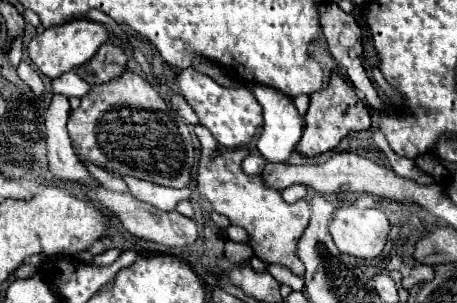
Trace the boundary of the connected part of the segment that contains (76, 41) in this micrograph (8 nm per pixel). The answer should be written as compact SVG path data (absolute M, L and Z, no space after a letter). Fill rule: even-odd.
M72 20L62 26L46 28L42 34L34 36L28 46L28 54L30 54L30 60L34 62L34 66L42 74L46 74L48 78L58 78L60 74L70 72L76 66L82 66L84 62L88 62L96 54L96 50L100 48L100 44L106 42L106 38L108 38L108 32L98 22Z

